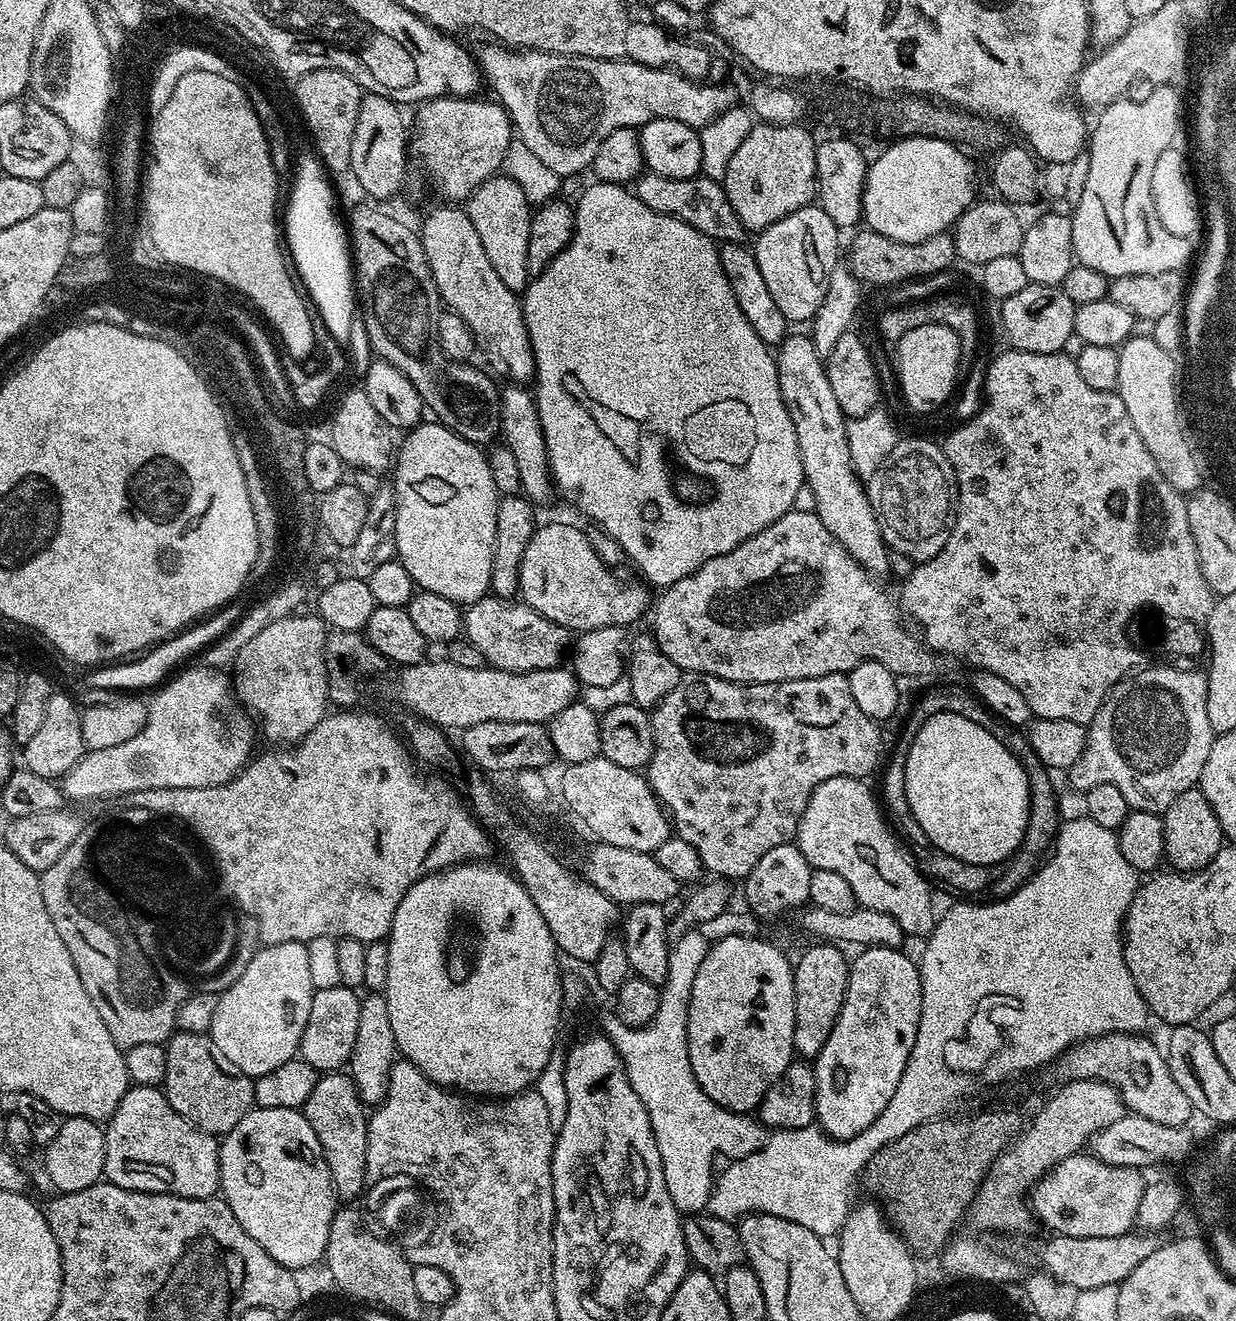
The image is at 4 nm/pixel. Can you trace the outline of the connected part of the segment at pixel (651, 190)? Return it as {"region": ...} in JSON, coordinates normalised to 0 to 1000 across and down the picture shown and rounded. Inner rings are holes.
{"region":[[[522,129],[515,134],[513,145],[517,151],[526,156],[526,159],[549,165],[572,179],[586,183],[599,183],[604,178],[597,162],[594,162],[594,156],[591,156],[591,150],[585,139],[575,136],[574,133],[567,132],[561,135],[536,135],[532,132]]]}

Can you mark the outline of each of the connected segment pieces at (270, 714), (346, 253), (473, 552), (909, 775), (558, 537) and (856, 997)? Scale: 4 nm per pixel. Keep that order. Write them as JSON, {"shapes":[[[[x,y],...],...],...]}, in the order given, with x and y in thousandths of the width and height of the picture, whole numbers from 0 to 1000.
{"shapes":[[[[243,466],[219,471],[196,489],[189,502],[189,523],[194,532],[203,537],[209,545],[210,541],[213,559],[214,557],[220,565],[242,563],[245,557],[261,547],[267,536],[262,497],[266,476],[258,466]]],[[[255,116],[244,117],[239,120],[238,136],[231,159],[230,179],[237,202],[245,211],[267,254],[276,262],[285,254],[286,236],[290,227],[286,219],[286,198],[284,195],[281,173],[269,156],[269,145],[263,135],[265,129]]],[[[341,319],[333,325],[324,336],[323,334],[319,345],[321,397],[320,420],[324,427],[328,428],[337,446],[358,450],[358,453],[364,453],[369,457],[378,459],[396,450],[398,444],[396,431],[405,375],[400,368],[400,359],[396,359],[395,346],[389,337],[381,336],[360,321],[349,320]]],[[[760,539],[743,553],[743,559],[733,571],[733,607],[746,625],[751,639],[758,645],[764,645],[788,656],[809,654],[825,643],[832,624],[834,601],[832,600],[830,583],[811,559],[803,555],[802,550],[786,546],[773,540]]],[[[438,396],[422,419],[419,451],[460,479],[470,480],[485,475],[511,474],[521,463],[522,466],[526,460],[525,446],[515,439],[501,439],[479,416],[471,400],[463,397]]],[[[701,718],[693,721],[693,727],[691,724],[686,731],[686,746],[675,780],[672,780],[668,792],[665,792],[659,801],[659,850],[675,863],[687,863],[697,858],[697,855],[701,855],[704,849],[720,837],[720,831],[723,831],[723,825],[727,825],[727,819],[730,819],[730,810],[733,810],[736,795],[739,795],[746,768],[744,734],[739,724],[737,727],[728,718]]]]}

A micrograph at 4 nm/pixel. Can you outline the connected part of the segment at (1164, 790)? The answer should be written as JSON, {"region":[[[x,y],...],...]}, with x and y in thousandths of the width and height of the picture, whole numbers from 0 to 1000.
{"region":[[[926,506],[917,508],[915,510],[905,515],[896,524],[896,527],[892,531],[888,540],[885,540],[883,548],[879,549],[880,558],[879,559],[879,568],[875,568],[875,574],[869,577],[869,580],[863,582],[864,593],[867,597],[871,597],[874,601],[881,600],[885,595],[897,593],[905,595],[908,601],[911,603],[913,612],[920,615],[934,615],[940,616],[960,598],[968,596],[972,586],[972,580],[976,580],[976,573],[979,572],[979,565],[982,559],[982,555],[979,550],[979,544],[976,541],[976,525],[977,525],[977,513],[973,508],[964,509],[961,506]]]}

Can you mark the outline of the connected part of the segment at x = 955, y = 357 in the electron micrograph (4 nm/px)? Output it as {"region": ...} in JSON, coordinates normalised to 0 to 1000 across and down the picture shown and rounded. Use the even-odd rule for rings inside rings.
{"region":[[[743,247],[734,253],[730,253],[730,256],[724,258],[723,263],[724,284],[727,285],[727,298],[732,307],[735,305],[741,312],[754,312],[771,302],[775,294],[775,285],[778,284],[778,264],[775,253],[772,253],[769,247]]]}

